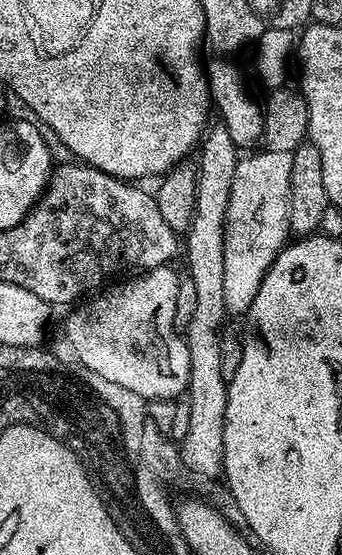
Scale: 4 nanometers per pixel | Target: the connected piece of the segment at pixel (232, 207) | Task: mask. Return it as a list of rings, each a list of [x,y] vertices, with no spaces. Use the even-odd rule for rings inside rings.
[[[261,149],[260,154],[241,157],[234,168],[230,184],[229,203],[226,204],[224,220],[224,255],[222,256],[222,296],[229,312],[247,311],[248,305],[258,296],[258,288],[266,272],[274,264],[290,238],[288,217],[290,216],[290,164],[292,156],[286,152]]]

